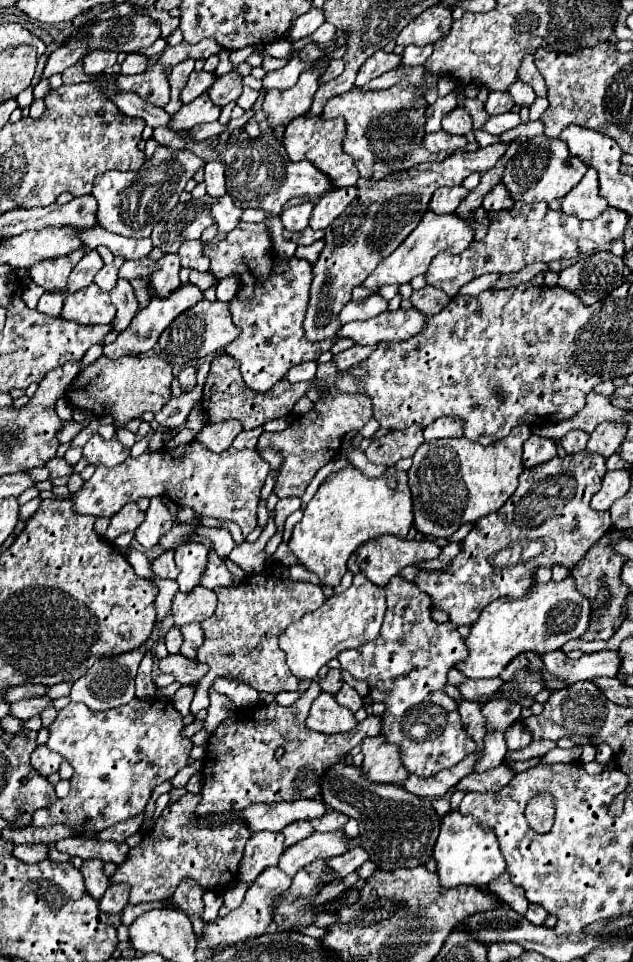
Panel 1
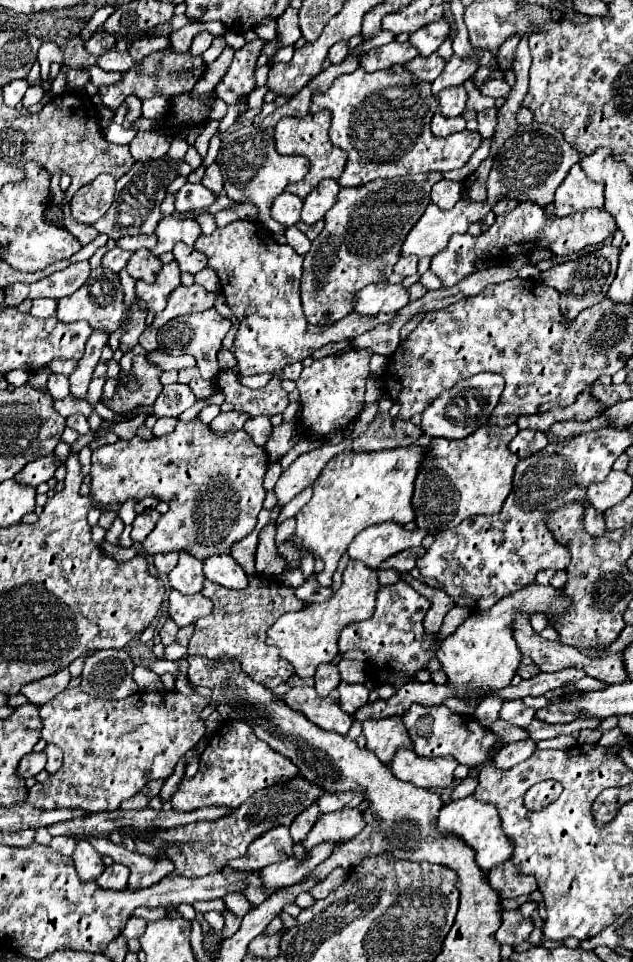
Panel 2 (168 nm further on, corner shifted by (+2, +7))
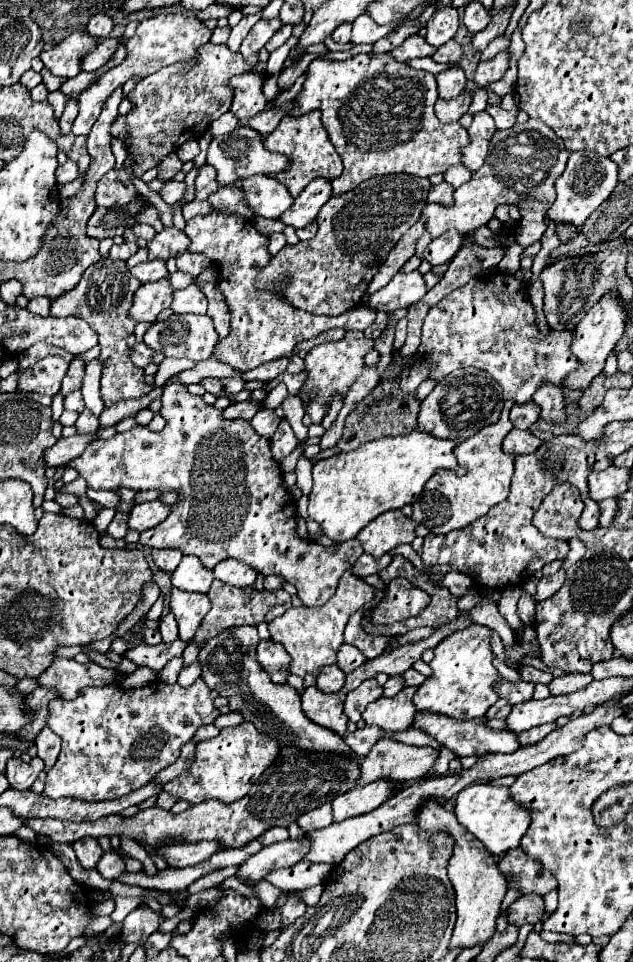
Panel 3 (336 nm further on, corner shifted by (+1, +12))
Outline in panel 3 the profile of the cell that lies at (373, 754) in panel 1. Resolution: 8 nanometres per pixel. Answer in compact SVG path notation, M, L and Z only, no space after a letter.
M403 687L395 697L381 697L373 701L365 713L363 721L369 725L379 725L385 731L405 731L411 727L415 717L413 695L417 687Z

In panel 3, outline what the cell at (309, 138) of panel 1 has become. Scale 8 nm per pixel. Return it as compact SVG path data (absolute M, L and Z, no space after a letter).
M311 111L301 117L283 117L279 127L269 137L265 137L265 149L273 151L273 153L283 153L289 159L289 169L275 173L271 177L277 179L279 183L283 183L293 197L297 197L305 189L305 185L311 183L313 179L317 179L317 177L335 179L343 171L341 157L335 153L335 147L331 145L329 135L327 135L325 127L321 125L319 111Z

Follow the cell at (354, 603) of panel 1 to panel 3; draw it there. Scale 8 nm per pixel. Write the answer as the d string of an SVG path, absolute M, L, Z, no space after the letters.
M347 569L347 573L343 573L339 579L339 587L337 587L335 595L325 605L291 607L281 617L273 619L269 623L271 639L275 643L281 643L285 647L285 651L289 653L289 657L291 657L289 673L299 675L299 677L317 675L321 667L333 665L337 661L337 649L343 643L343 629L345 629L349 617L355 611L359 611L363 605L367 605L373 599L373 595L375 595L373 587L369 589L369 585L365 581L361 581L359 577L355 577L351 573L351 569Z

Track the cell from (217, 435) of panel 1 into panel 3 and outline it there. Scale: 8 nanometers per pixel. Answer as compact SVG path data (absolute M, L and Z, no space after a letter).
M247 399L247 401L233 401L225 411L223 411L223 417L225 419L245 419L245 421L251 421L251 417L259 411L259 403L253 401L253 399Z

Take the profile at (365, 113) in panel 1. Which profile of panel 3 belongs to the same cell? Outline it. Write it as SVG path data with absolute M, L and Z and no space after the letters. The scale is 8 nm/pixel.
M359 53L347 61L313 59L305 71L305 83L293 99L293 113L289 115L297 117L315 109L321 111L321 121L331 137L331 143L343 159L343 173L331 181L333 197L337 197L377 175L407 173L415 177L431 177L433 173L445 173L447 167L461 163L461 147L469 143L467 129L459 123L441 123L433 111L437 99L435 75L415 71L405 63L393 61L389 53Z

